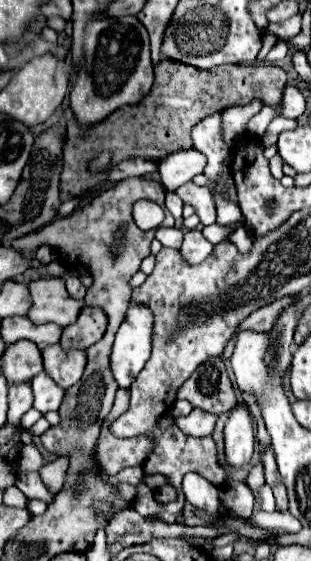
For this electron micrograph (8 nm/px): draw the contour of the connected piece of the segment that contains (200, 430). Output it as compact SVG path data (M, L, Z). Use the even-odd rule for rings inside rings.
M192 409L192 413L188 417L178 417L176 419L176 425L186 435L192 435L192 437L208 437L214 431L216 419L218 419L216 415L210 415L210 413L202 411L202 409Z

